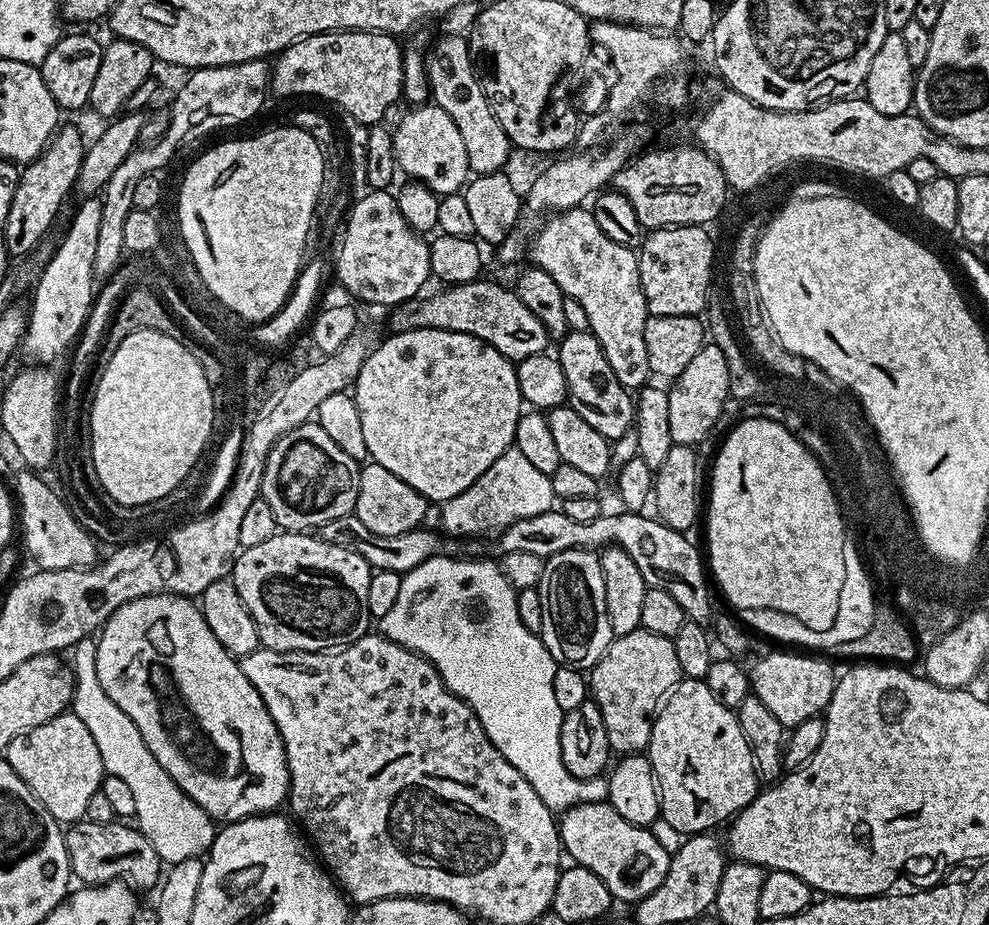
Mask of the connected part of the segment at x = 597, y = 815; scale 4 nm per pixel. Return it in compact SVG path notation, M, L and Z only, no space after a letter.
M607 802L572 805L559 817L558 831L563 851L567 855L569 852L576 859L573 861L579 867L589 868L591 872L598 874L598 878L602 878L602 882L606 882L610 894L617 901L639 902L644 900L650 894L654 894L654 890L658 890L658 886L662 886L662 882L666 878L670 859L669 849L664 849L663 842L652 833L651 827L639 828L636 824L626 822L626 818L622 818L618 814L618 810L614 810L612 805Z

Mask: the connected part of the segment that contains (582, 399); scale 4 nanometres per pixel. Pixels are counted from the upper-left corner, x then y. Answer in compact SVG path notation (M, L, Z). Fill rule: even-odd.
M590 330L587 332L569 331L558 341L558 350L554 355L562 366L562 374L566 374L567 407L578 410L598 434L602 434L609 442L622 438L626 430L634 427L636 406L634 396L629 389L618 382L610 362L606 362L606 354L598 342L598 338Z

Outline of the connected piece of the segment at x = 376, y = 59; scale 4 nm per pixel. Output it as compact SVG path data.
M319 32L295 40L275 57L270 88L280 96L321 96L324 100L333 100L340 110L371 126L381 123L383 116L395 106L396 99L401 99L403 57L401 41L387 32Z

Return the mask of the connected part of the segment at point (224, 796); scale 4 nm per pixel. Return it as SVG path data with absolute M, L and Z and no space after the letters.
M159 591L153 596L140 596L137 600L125 599L120 607L112 611L112 616L106 621L104 627L99 629L95 662L96 677L101 690L132 719L134 726L138 726L138 734L142 734L150 754L154 754L154 758L160 763L162 770L166 770L166 774L170 774L173 782L198 805L199 811L205 817L216 822L231 822L245 820L248 816L275 813L279 809L276 807L280 803L283 805L288 798L288 759L284 753L284 743L274 718L270 718L258 690L240 669L237 657L228 653L220 645L218 638L214 638L197 601L175 592Z

